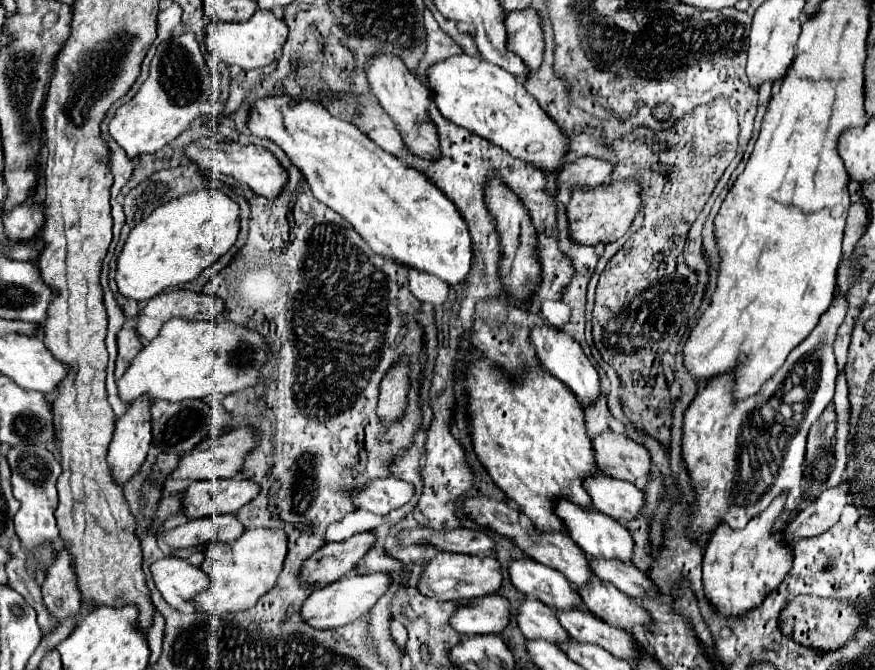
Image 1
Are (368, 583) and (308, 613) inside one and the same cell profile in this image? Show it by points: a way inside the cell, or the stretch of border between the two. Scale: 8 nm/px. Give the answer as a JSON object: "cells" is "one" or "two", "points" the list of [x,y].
{"cells":"one","points":[[338,607]]}

